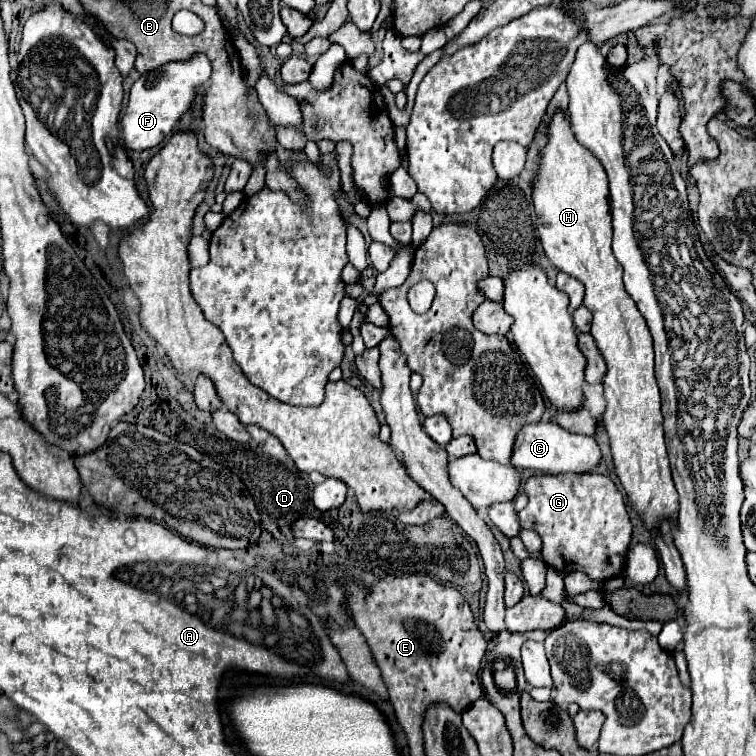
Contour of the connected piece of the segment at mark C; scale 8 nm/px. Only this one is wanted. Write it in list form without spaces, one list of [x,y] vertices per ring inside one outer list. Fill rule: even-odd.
[[[537,421],[529,423],[521,429],[521,433],[515,439],[513,447],[513,465],[523,467],[523,469],[533,469],[549,475],[559,475],[559,473],[591,473],[593,469],[599,467],[601,463],[601,449],[595,443],[593,437],[587,435],[577,435],[571,433],[563,427],[559,427],[553,421]]]

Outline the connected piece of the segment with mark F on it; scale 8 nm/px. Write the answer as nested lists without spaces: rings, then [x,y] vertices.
[[[195,53],[185,61],[171,61],[141,75],[129,93],[127,109],[121,119],[121,145],[125,149],[143,151],[157,147],[175,127],[175,123],[191,109],[199,87],[211,77],[211,61],[205,53]]]

